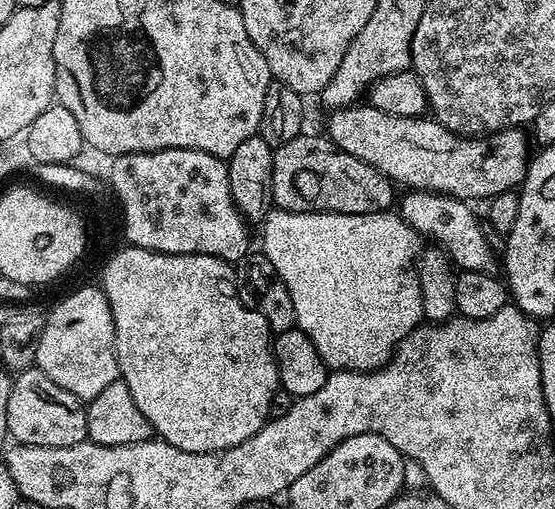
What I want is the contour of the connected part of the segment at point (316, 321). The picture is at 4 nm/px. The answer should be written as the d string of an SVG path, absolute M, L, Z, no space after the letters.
M275 208L261 230L261 252L289 288L295 325L313 340L328 371L379 369L424 321L416 270L421 238L398 213L306 214Z

